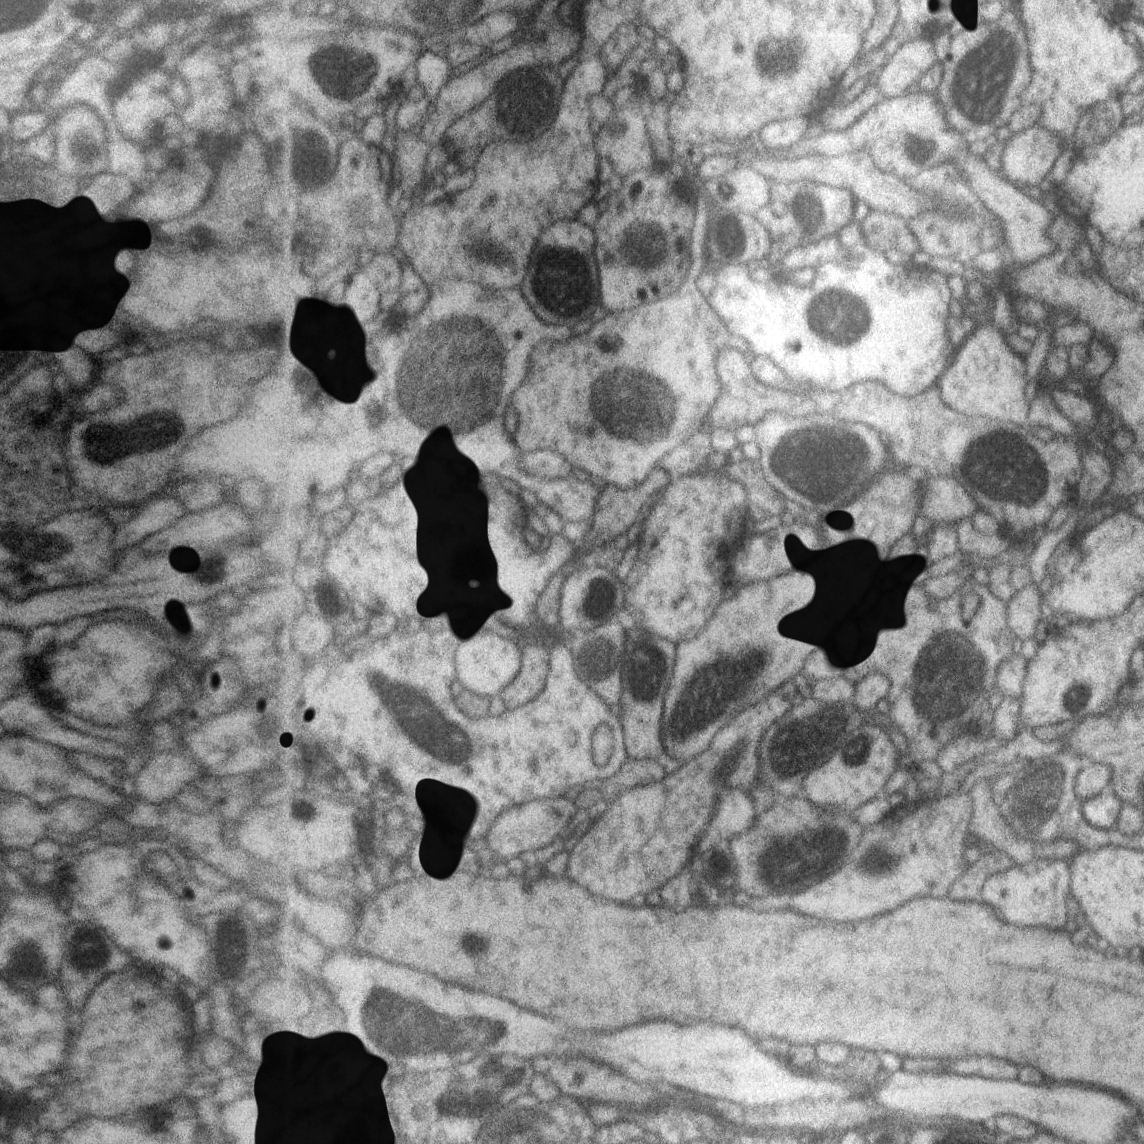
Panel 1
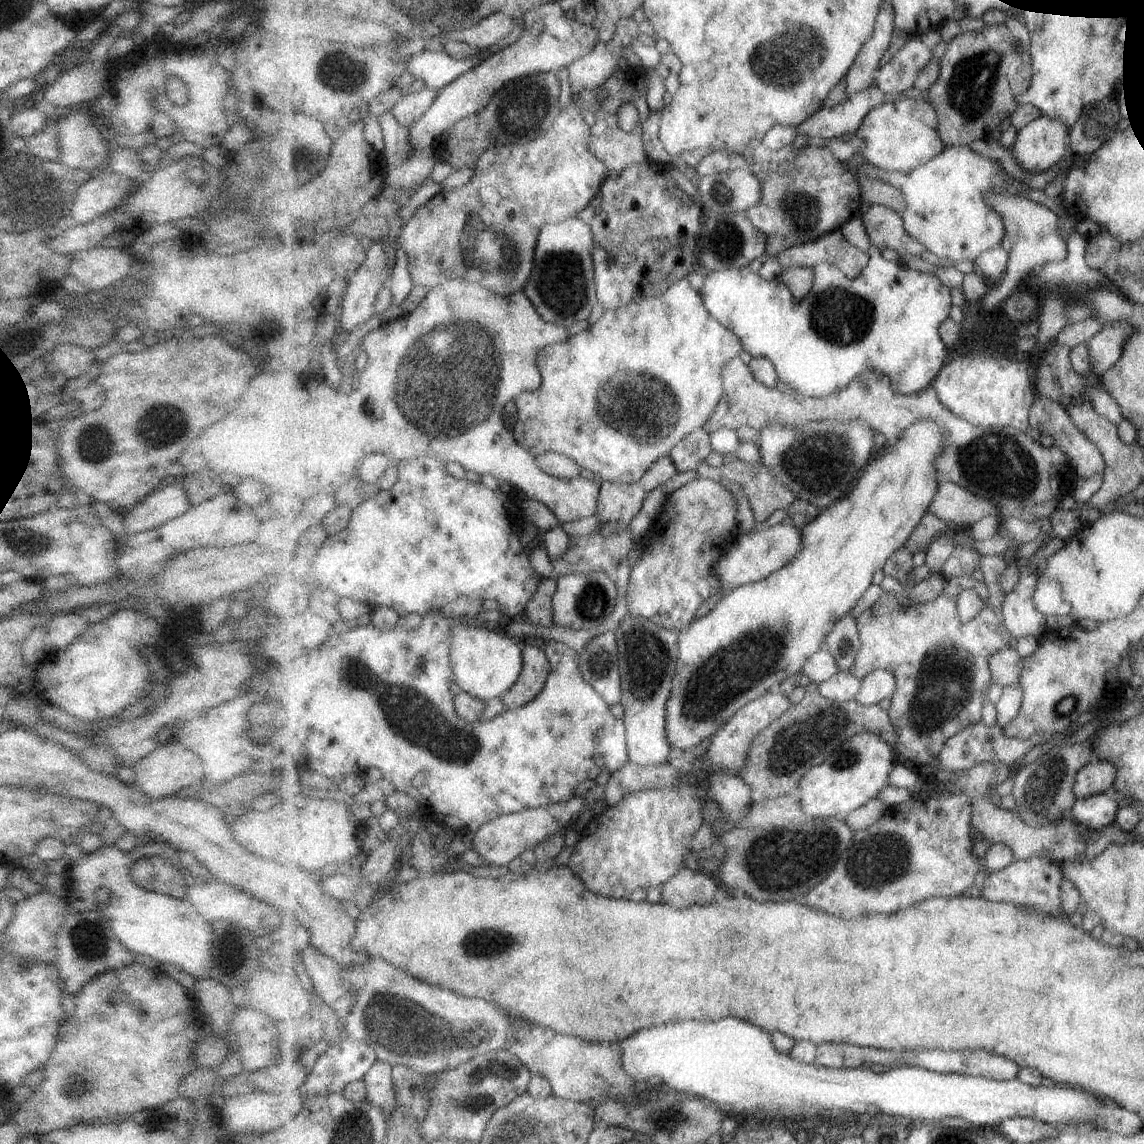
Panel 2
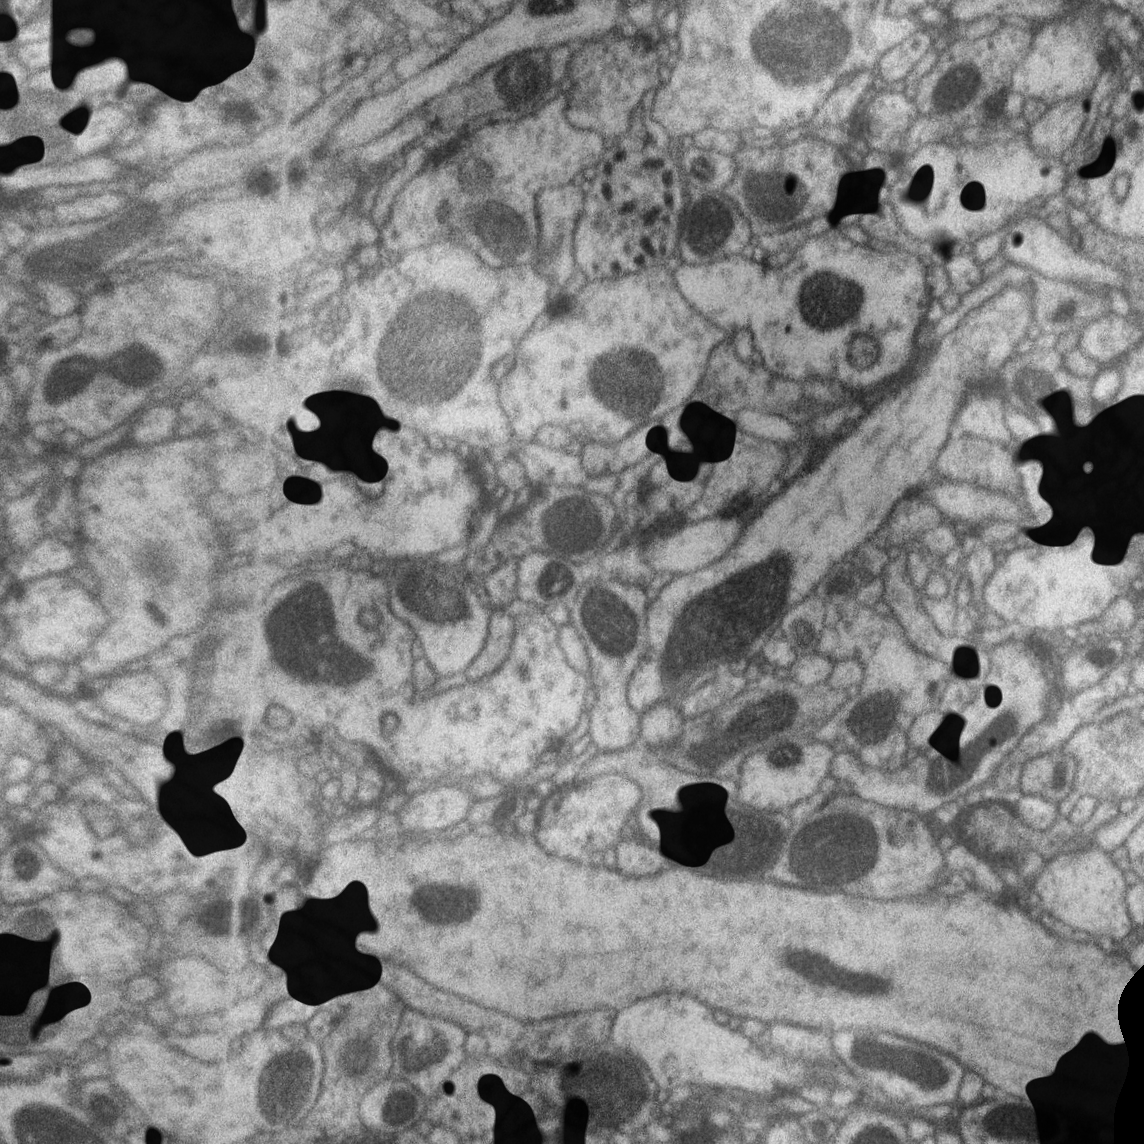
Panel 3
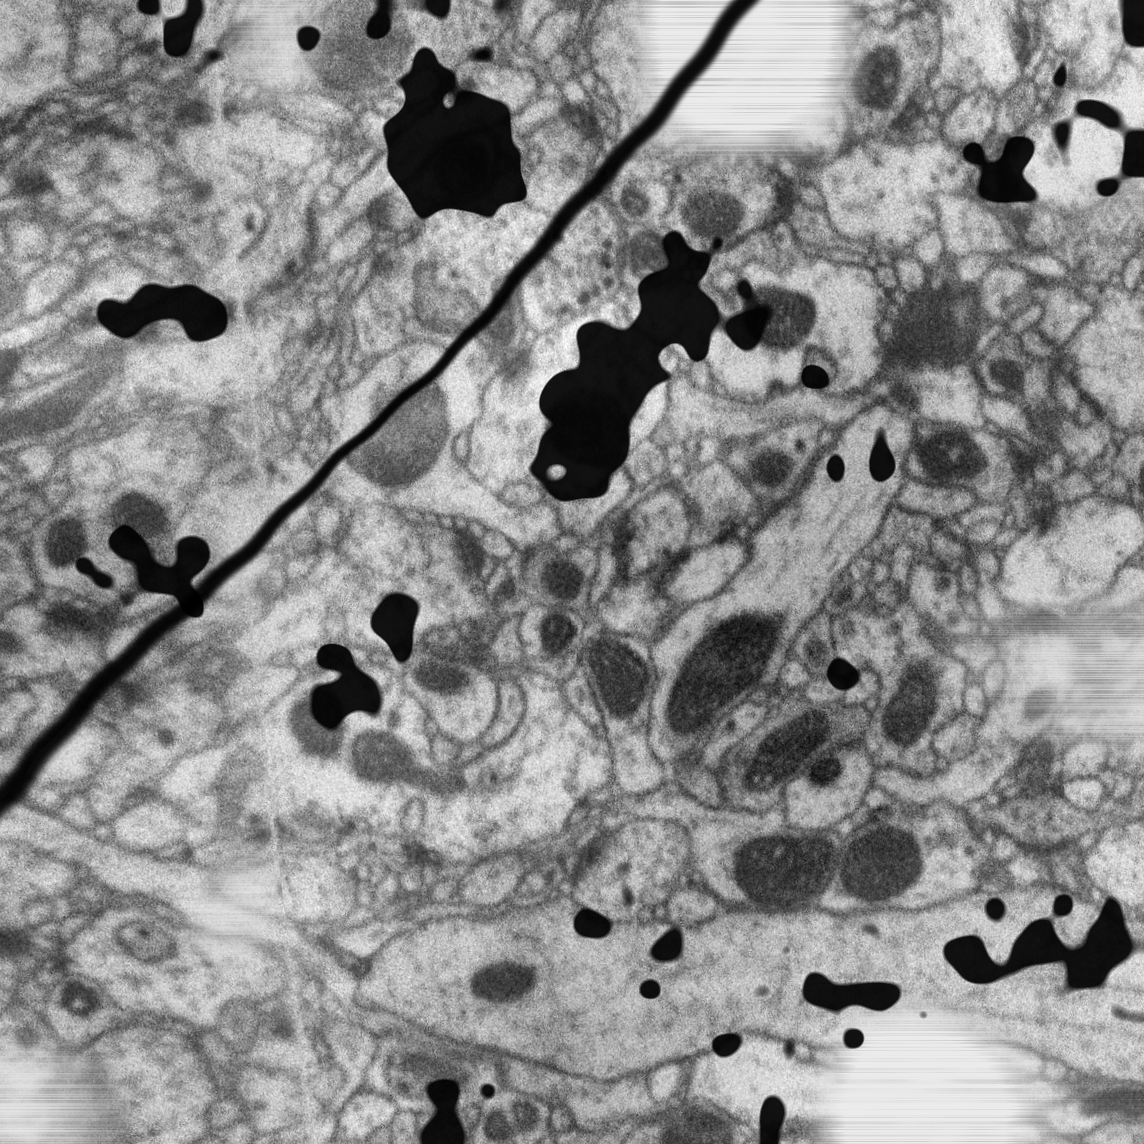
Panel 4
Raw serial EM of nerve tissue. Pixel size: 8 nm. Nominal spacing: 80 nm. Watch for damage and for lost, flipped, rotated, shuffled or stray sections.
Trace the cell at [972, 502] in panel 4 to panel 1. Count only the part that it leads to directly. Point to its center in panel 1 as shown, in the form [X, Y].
[947, 502]

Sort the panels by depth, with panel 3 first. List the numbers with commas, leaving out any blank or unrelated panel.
3, 4, 2, 1

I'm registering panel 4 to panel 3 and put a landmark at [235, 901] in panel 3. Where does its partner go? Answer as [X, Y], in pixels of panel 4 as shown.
[295, 1009]

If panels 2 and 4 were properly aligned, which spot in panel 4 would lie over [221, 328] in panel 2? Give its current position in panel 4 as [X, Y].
[185, 412]

